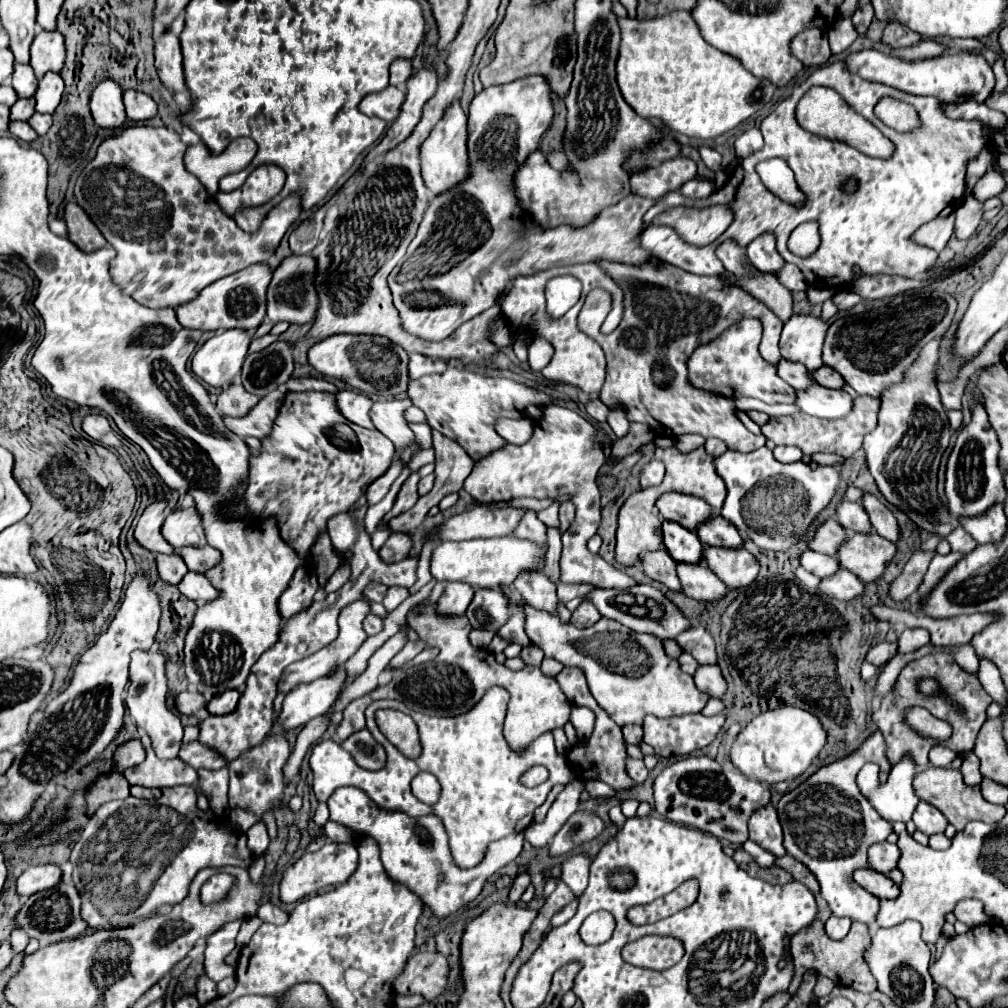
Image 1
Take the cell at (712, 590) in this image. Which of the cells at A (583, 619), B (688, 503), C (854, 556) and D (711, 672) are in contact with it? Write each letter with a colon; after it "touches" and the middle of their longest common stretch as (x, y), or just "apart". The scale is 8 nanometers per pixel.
A: apart
B: apart
C: apart
D: apart

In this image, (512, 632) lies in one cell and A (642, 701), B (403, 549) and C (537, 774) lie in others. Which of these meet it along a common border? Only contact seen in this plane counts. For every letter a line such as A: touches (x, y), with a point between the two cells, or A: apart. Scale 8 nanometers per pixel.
A: touches (524, 624)
B: apart
C: apart

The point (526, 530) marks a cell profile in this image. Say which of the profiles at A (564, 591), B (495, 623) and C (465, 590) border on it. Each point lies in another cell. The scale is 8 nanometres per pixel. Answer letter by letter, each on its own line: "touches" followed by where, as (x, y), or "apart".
A: apart
B: apart
C: apart

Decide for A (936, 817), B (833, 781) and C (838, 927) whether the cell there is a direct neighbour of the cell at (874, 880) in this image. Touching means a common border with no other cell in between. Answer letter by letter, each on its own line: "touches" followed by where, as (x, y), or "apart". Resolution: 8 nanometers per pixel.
A: apart
B: touches (863, 886)
C: apart

